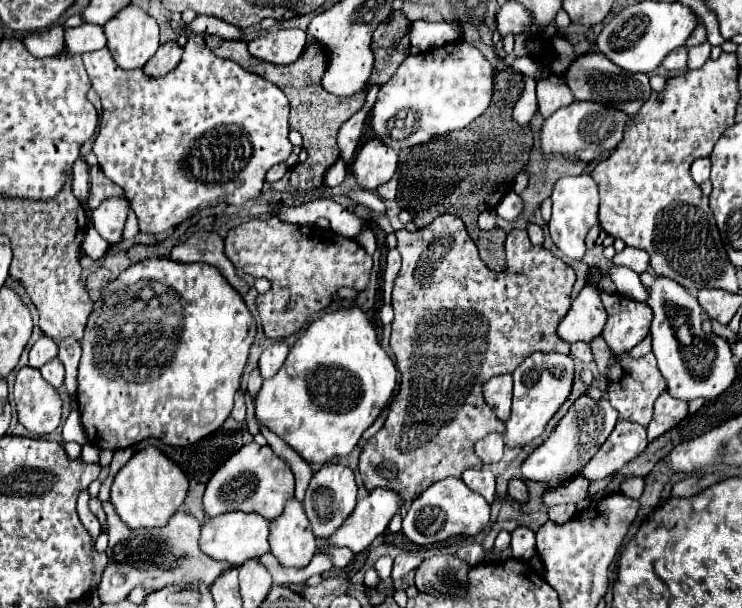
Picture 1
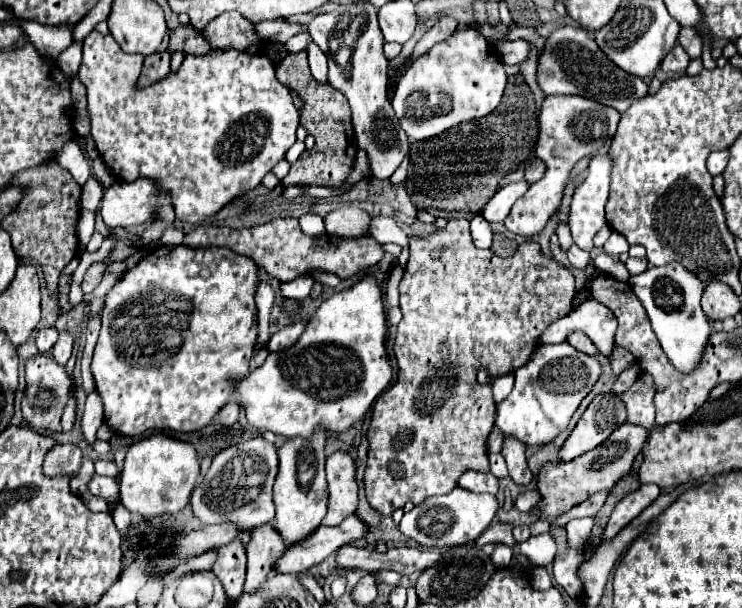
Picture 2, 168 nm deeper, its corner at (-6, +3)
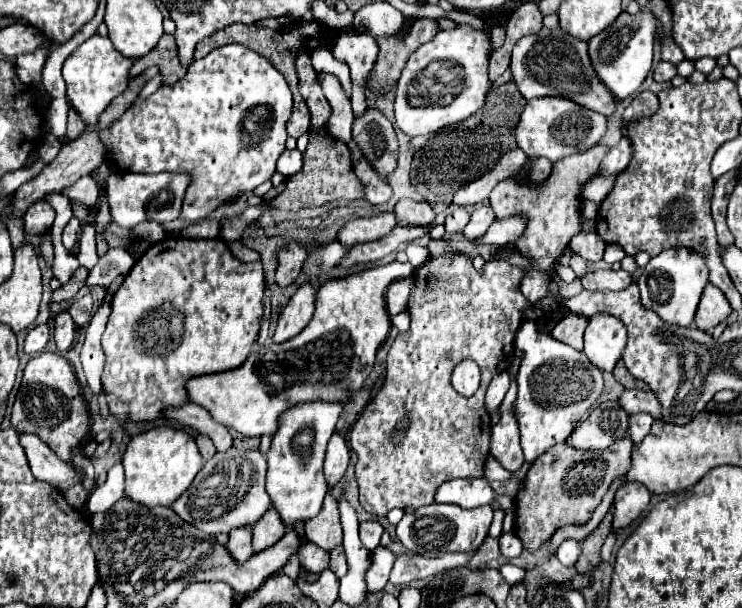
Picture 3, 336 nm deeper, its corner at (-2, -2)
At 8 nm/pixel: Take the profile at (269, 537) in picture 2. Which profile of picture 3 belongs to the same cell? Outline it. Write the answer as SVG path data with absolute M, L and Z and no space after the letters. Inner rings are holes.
M273 507L259 519L259 523L253 525L253 551L263 551L263 547L271 547L271 543L277 543L285 535L285 525L279 519L277 511Z

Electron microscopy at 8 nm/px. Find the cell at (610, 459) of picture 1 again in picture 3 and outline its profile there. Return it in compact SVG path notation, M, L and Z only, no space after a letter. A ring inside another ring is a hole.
M631 437L615 441L603 451L595 451L595 457L587 457L577 463L577 449L567 443L559 443L535 459L525 475L525 489L517 493L515 503L515 533L523 541L527 551L539 549L551 535L567 523L585 523L595 507L601 503L613 479L625 475L631 467Z

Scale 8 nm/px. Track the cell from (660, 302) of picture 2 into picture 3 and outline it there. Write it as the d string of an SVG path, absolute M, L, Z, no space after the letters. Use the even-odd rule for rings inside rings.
M685 247L661 251L647 263L641 277L637 279L641 303L645 307L651 307L651 311L655 311L667 325L679 327L689 327L693 323L705 285L707 285L707 265L703 257Z

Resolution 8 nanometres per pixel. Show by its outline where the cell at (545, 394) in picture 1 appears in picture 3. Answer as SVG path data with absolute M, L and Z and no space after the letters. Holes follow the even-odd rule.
M525 321L521 325L521 329L517 331L517 337L515 337L515 345L523 349L525 357L523 357L521 365L519 365L517 379L515 379L517 381L517 399L513 403L513 413L515 413L515 419L519 423L521 447L523 447L525 459L535 461L549 447L553 447L557 443L565 443L565 439L575 429L575 423L581 421L585 411L601 395L601 391L603 391L603 375L601 375L601 371L597 367L591 367L591 363L587 363L587 355L583 355L581 351L575 351L573 347L567 347L565 343L559 343L557 339L551 339L551 335L539 333L533 321L531 323Z

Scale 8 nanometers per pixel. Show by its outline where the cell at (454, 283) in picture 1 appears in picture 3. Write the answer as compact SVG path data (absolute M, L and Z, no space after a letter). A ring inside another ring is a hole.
M449 251L429 257L415 269L415 285L409 295L407 311L411 325L405 333L399 333L387 355L387 377L373 401L365 407L349 433L349 443L357 453L357 483L361 507L377 517L385 517L391 509L417 509L435 503L435 491L441 483L457 477L483 477L483 465L489 457L489 433L491 417L485 409L485 391L493 375L511 367L515 333L519 331L523 311L541 309L549 313L561 297L549 293L535 307L523 299L519 291L521 267L507 261L487 261L483 271L477 271L471 257L465 251ZM463 359L473 359L481 367L481 387L473 397L463 397L451 387L451 371Z

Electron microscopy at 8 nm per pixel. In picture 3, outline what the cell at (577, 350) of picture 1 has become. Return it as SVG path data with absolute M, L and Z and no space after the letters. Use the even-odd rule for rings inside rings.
M569 313L565 319L561 319L555 329L551 331L551 335L561 341L561 343L567 343L571 345L573 349L581 351L583 349L583 331L587 327L587 319L585 317L579 317L579 315L573 315Z

